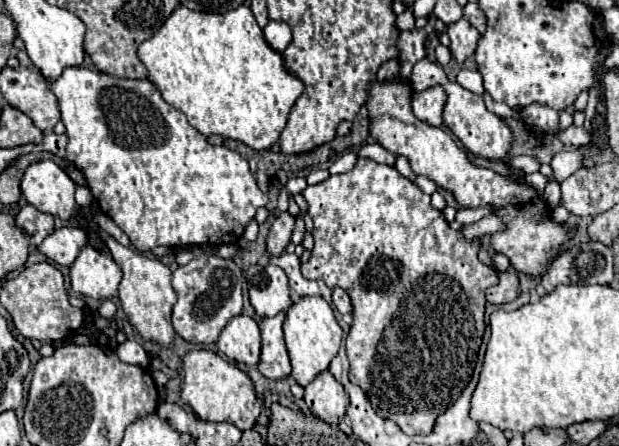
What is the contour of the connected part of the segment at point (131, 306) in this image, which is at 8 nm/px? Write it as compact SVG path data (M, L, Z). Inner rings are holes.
M110 238L106 242L106 246L108 246L114 262L124 272L124 276L120 280L120 288L118 288L118 298L120 298L120 304L122 304L130 324L140 332L140 336L144 340L158 342L160 346L170 346L172 338L174 338L170 314L172 314L172 306L178 298L178 294L174 292L174 288L170 284L170 280L172 280L170 268L164 266L158 258L144 256L138 250L132 250L132 248L118 244L114 238Z

